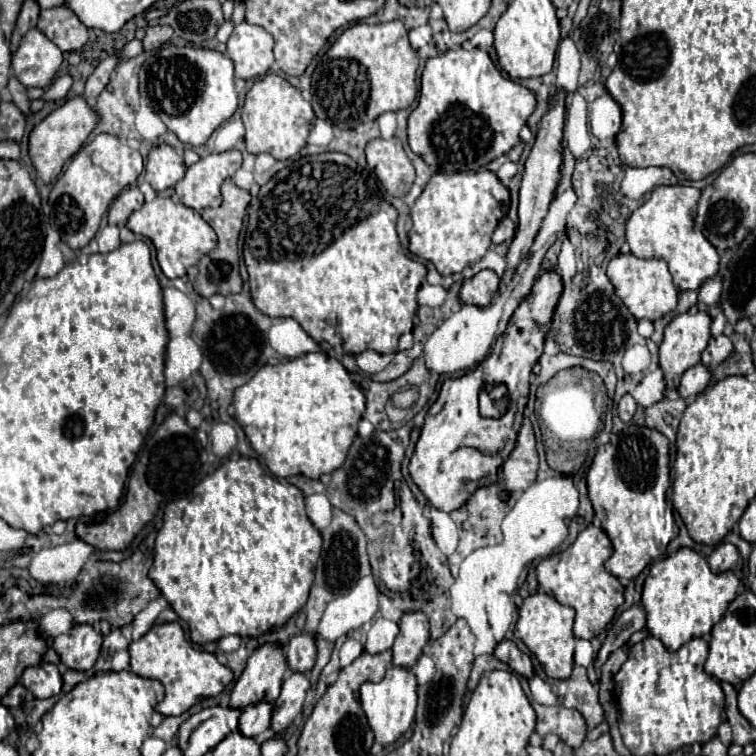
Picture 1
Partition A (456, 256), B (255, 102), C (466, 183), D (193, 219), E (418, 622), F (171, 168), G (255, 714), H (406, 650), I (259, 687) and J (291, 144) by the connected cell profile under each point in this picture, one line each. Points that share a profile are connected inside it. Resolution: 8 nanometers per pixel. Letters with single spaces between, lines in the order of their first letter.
A C
B J
D
E H
F
G
I

